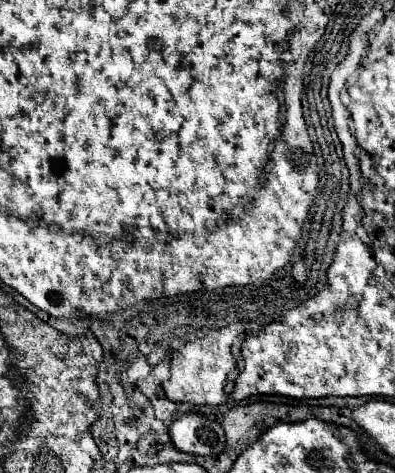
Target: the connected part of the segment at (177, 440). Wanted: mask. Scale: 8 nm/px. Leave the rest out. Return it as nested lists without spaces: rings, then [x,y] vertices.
[[[185,414],[173,422],[171,430],[173,444],[189,454],[209,456],[219,454],[225,448],[225,430],[219,422],[209,422],[199,414]]]

